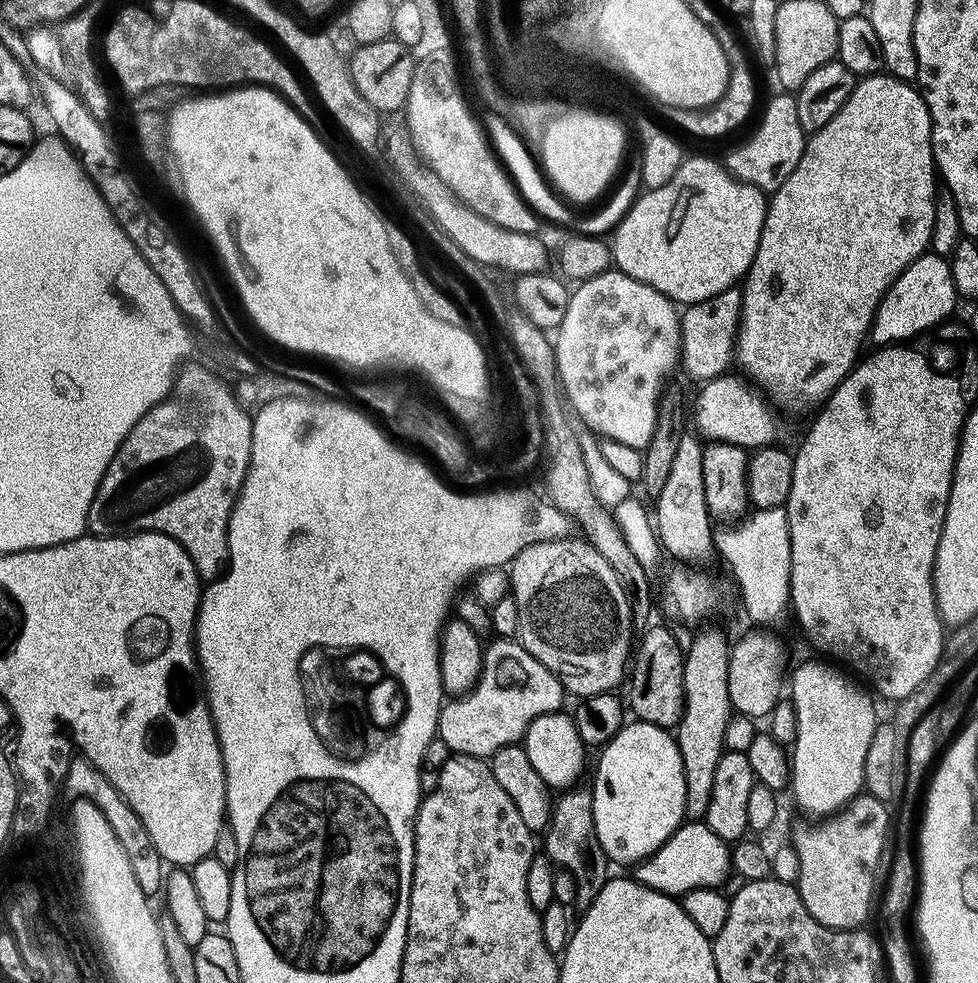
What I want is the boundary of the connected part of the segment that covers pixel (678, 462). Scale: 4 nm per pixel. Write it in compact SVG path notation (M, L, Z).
M683 429L680 436L678 451L674 456L668 479L666 480L659 498L657 498L654 502L654 526L657 531L661 547L665 550L667 555L672 554L674 557L680 559L677 561L686 564L704 562L710 556L713 557L716 552L712 536L714 531L712 517L708 511L704 498L704 476L702 470L703 447L703 443L701 442L701 439L695 429Z

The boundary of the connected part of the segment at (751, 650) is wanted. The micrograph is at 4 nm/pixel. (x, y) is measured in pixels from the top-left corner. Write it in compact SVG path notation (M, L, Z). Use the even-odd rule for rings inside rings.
M752 630L730 648L728 694L732 709L741 716L762 720L779 704L780 686L784 672L784 650L781 644L764 630Z

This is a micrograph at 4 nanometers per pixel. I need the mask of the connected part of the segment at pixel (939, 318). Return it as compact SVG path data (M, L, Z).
M929 250L915 260L907 270L889 286L888 292L872 320L870 340L873 345L887 346L907 342L945 323L956 308L958 297L948 260Z

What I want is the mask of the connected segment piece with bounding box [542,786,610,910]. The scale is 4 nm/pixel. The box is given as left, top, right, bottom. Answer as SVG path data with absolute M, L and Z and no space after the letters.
M591 787L579 788L561 791L555 797L552 805L552 823L542 836L542 852L557 869L567 870L576 879L575 907L583 910L589 908L602 886L606 886L610 879L610 861L596 837Z

